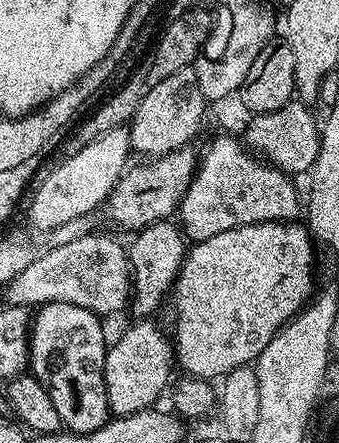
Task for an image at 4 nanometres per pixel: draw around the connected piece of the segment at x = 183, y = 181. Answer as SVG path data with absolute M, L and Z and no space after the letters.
M192 145L179 148L175 152L167 152L159 155L158 158L141 160L141 163L130 165L120 180L115 184L115 188L109 191L107 207L109 206L109 218L117 226L122 226L125 230L136 232L145 229L146 226L172 219L178 213L183 196L191 184L199 165L198 151L193 151Z

